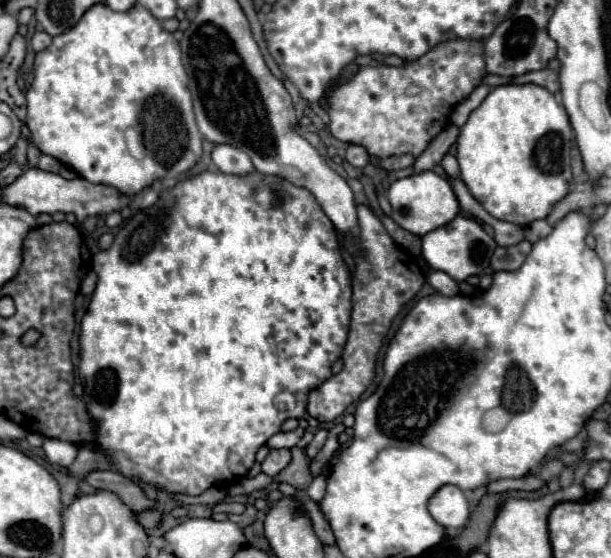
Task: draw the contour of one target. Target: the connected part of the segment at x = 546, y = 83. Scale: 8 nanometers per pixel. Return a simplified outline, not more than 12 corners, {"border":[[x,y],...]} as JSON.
{"border":[[551,68],[527,72],[513,84],[537,84],[559,92],[559,74]]}

